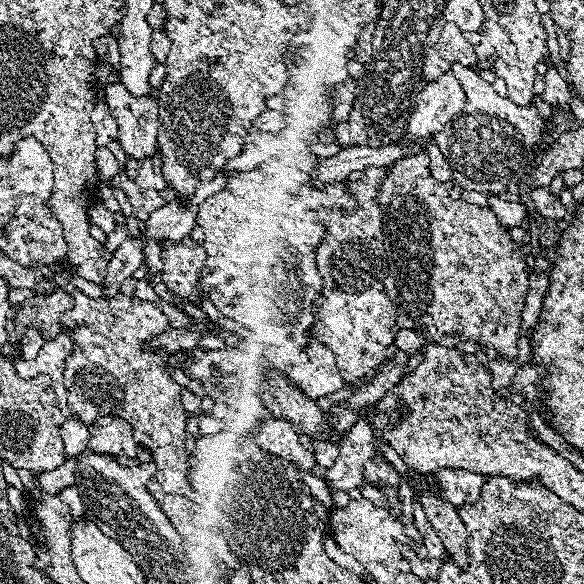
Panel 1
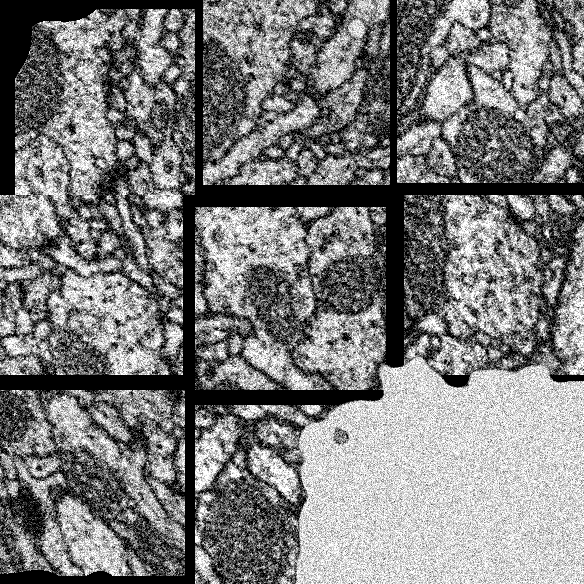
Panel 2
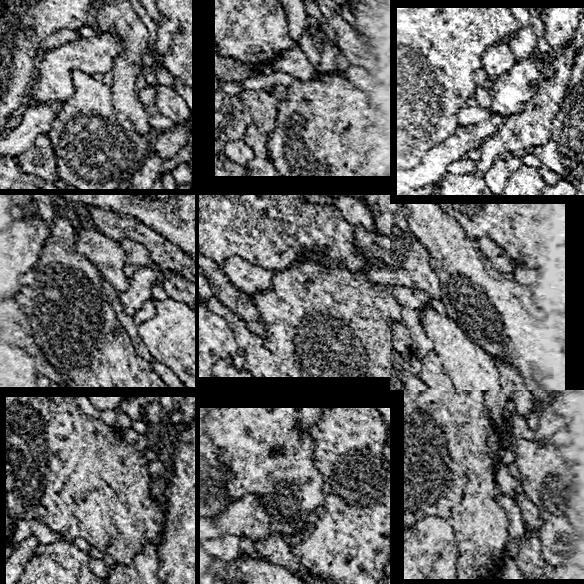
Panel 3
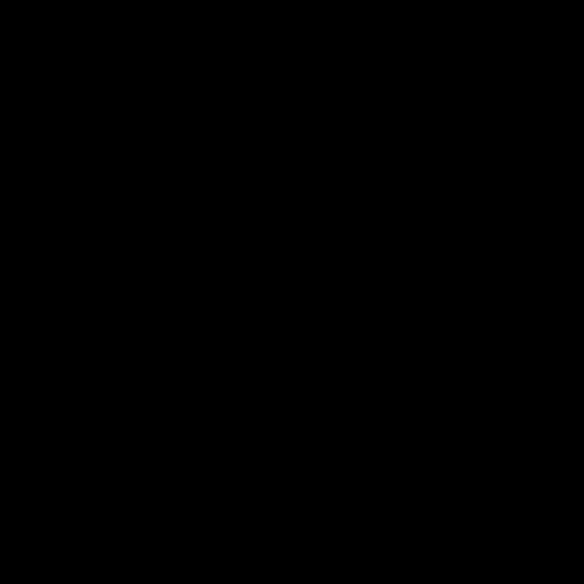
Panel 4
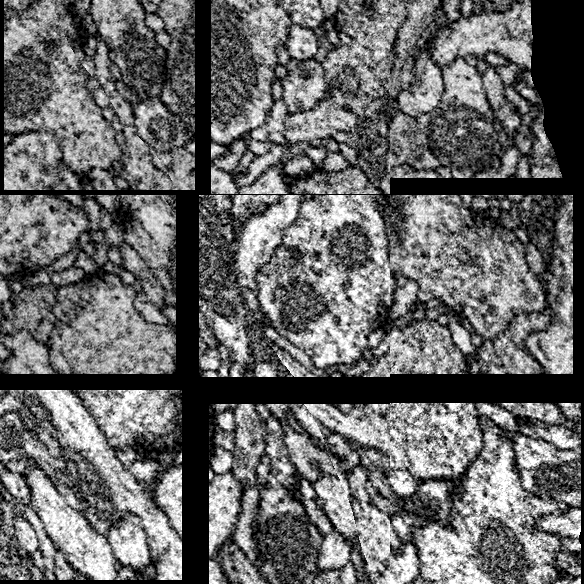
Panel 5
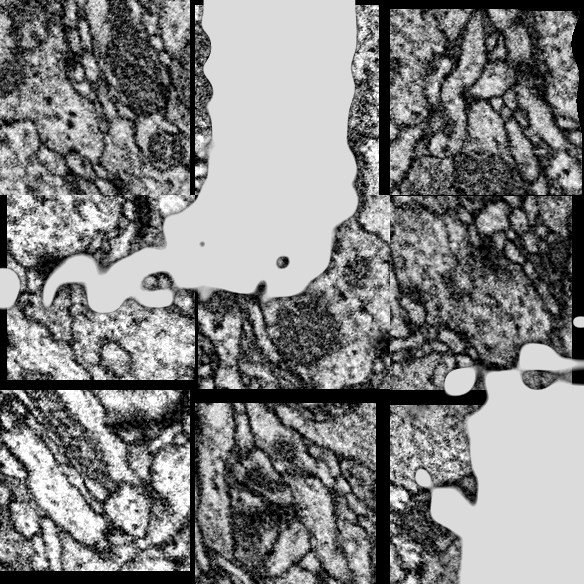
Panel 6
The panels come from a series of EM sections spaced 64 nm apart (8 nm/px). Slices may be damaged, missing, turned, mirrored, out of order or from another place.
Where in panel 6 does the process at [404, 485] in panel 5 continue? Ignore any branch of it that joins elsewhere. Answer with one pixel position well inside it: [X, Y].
[396, 498]

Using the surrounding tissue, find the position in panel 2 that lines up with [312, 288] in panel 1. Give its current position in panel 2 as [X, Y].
[307, 308]

